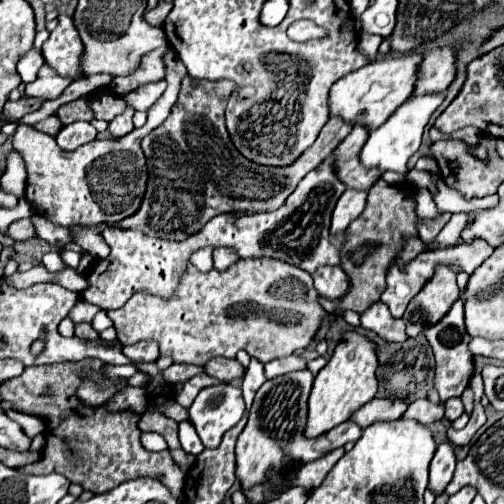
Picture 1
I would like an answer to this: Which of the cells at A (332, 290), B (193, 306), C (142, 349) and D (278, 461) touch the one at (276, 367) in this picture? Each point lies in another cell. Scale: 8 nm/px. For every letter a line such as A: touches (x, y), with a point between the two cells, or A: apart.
A: apart
B: touches (281, 357)
C: apart
D: touches (286, 373)

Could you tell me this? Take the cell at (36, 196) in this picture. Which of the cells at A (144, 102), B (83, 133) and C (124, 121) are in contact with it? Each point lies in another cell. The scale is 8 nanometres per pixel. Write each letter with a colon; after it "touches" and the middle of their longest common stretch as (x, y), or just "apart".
A: touches (159, 97)
B: touches (74, 149)
C: touches (123, 135)

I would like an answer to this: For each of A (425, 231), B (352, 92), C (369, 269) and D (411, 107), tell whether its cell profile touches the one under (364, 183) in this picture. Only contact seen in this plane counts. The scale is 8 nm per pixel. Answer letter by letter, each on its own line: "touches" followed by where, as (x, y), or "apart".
A: apart
B: touches (363, 125)
C: touches (374, 183)
D: touches (361, 160)

